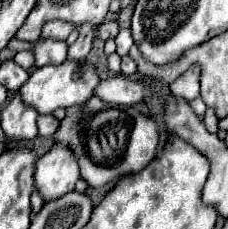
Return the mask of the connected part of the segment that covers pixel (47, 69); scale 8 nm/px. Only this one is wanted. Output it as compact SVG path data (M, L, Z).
M64 62L58 66L42 66L36 68L26 84L18 90L24 104L32 106L38 114L52 114L56 108L68 108L74 104L84 104L98 86L100 78L96 74L96 68L88 62L76 64L76 62Z

